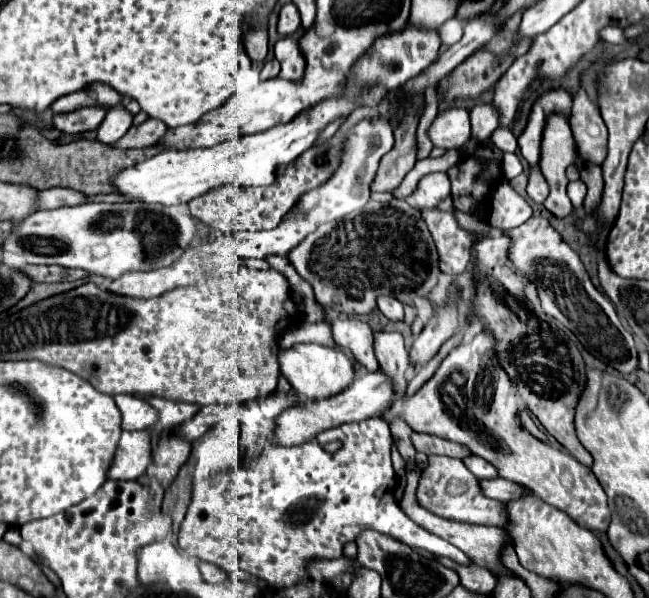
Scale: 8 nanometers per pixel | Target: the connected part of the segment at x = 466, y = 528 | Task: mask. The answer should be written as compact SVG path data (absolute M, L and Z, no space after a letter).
M413 471L413 473L407 473L407 487L405 487L405 495L401 499L401 509L405 511L405 515L409 515L409 519L413 519L417 525L421 525L423 529L435 533L437 537L449 541L451 545L459 547L461 551L465 551L465 555L481 565L481 567L487 567L489 571L501 571L501 573L509 573L501 561L499 561L499 555L501 555L501 547L503 543L509 543L509 537L507 533L503 531L501 527L483 527L483 525L469 525L469 523L459 523L459 521L449 521L449 519L443 519L443 517L437 517L433 513L429 513L427 509L423 509L417 501L415 501L415 489L417 489L417 481L419 481L419 475L421 471Z

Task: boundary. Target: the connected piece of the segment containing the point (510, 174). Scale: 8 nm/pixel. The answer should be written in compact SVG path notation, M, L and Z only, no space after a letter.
M505 153L503 155L503 175L507 179L513 179L517 177L519 173L523 173L523 165L519 161L519 157L515 153Z

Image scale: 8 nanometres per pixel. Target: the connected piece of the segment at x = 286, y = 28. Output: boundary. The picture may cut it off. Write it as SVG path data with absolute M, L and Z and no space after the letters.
M287 3L281 7L281 13L279 13L279 27L277 31L285 37L297 33L301 27L301 19L299 19L299 11L295 7L295 3Z

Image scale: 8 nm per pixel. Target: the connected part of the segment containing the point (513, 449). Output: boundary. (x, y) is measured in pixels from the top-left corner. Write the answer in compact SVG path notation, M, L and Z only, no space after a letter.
M481 331L471 343L449 351L435 375L415 395L397 399L397 403L393 401L381 417L385 421L401 417L417 433L429 433L467 447L471 455L493 463L499 477L523 485L589 531L607 531L609 527L607 495L591 469L577 463L559 447L539 441L519 423L513 383L509 383L509 377L499 367L493 353L493 337L487 331Z

